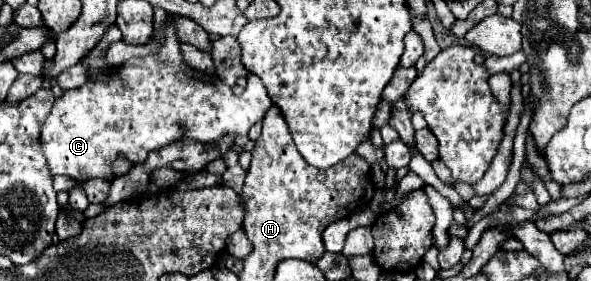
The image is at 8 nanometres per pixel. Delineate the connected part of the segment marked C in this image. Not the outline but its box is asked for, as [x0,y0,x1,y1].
[40,17,272,181]

